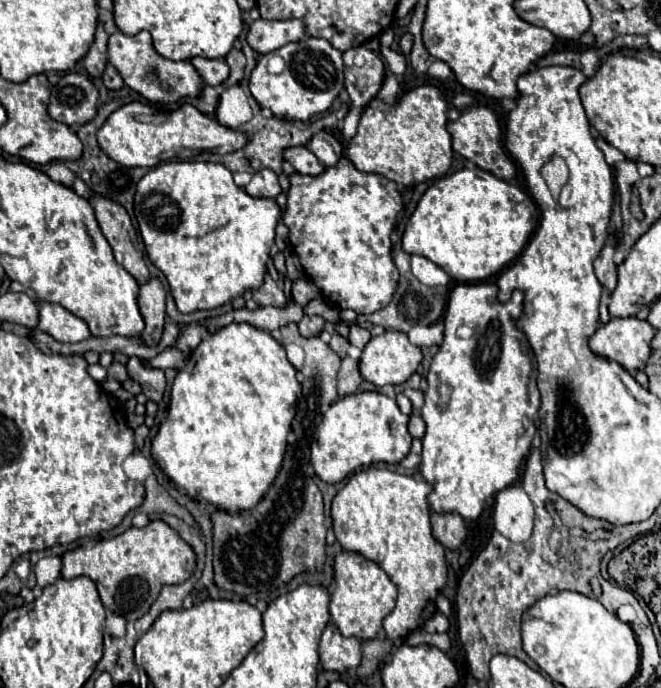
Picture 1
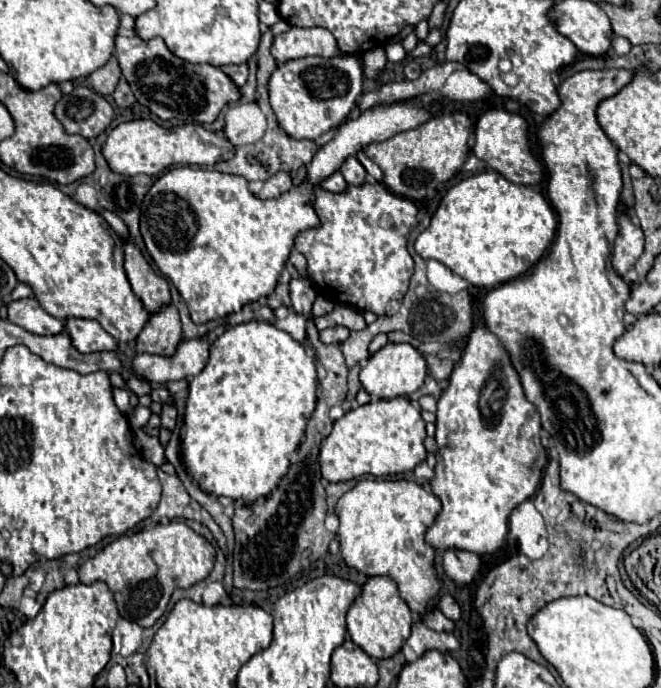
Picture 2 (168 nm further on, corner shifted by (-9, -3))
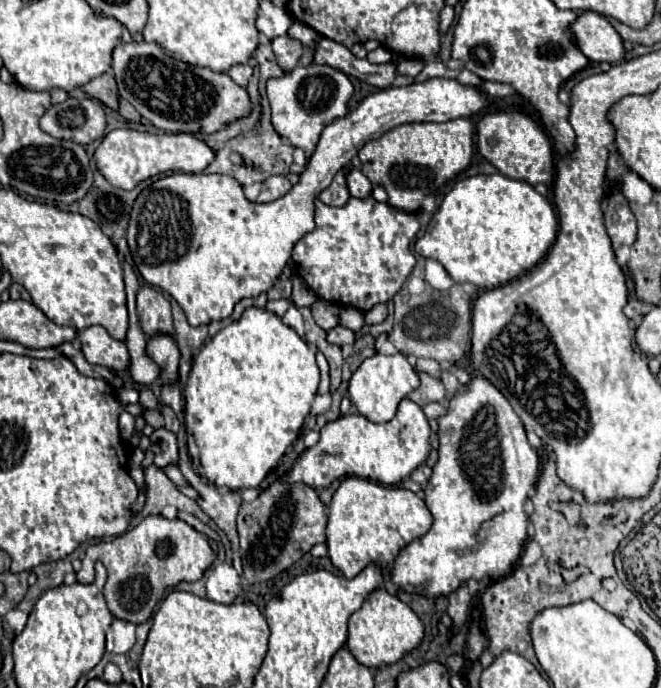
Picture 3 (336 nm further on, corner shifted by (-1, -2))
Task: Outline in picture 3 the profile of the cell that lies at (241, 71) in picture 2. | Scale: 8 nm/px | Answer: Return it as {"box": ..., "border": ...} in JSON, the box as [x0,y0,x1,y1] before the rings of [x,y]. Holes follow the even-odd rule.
{"box":[227,64,253,86],"border":[[[237,64],[237,66],[233,66],[229,72],[227,72],[239,86],[247,86],[249,84],[249,80],[251,80],[251,76],[253,76],[253,68],[249,66],[249,64]]]}

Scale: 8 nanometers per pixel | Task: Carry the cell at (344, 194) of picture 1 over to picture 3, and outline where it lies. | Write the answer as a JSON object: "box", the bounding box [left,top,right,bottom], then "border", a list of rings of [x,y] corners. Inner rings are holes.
{"box":[293,196,419,310],"border":[[[373,196],[359,200],[351,198],[347,206],[335,208],[325,206],[321,200],[315,200],[315,230],[305,234],[293,248],[293,262],[297,266],[299,276],[305,284],[315,290],[315,294],[333,304],[347,304],[357,310],[371,310],[375,304],[389,302],[403,286],[405,278],[411,274],[415,266],[415,256],[411,252],[411,240],[419,232],[419,222],[415,214],[397,210],[389,204],[377,202]]]}

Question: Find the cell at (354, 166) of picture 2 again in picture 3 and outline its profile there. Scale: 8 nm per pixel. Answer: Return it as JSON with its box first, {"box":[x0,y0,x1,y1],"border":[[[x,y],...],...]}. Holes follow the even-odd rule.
{"box":[347,170,373,198],"border":[[[349,170],[347,174],[347,184],[349,184],[349,192],[353,198],[367,198],[373,190],[369,178],[361,172],[361,170]]]}

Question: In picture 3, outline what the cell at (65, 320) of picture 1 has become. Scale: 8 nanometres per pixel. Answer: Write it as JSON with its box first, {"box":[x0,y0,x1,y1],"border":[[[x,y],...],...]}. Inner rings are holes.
{"box":[79,326,129,370],"border":[[[91,326],[87,330],[81,330],[79,342],[85,358],[91,364],[99,364],[109,370],[129,368],[129,350],[125,342],[111,338],[103,326]]]}

